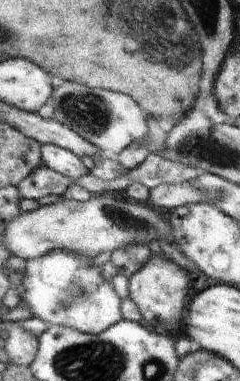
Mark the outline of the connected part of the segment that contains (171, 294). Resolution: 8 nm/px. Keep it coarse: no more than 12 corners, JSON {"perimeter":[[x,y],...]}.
{"perimeter":[[166,255],[129,277],[146,325],[178,323],[192,276]]}

